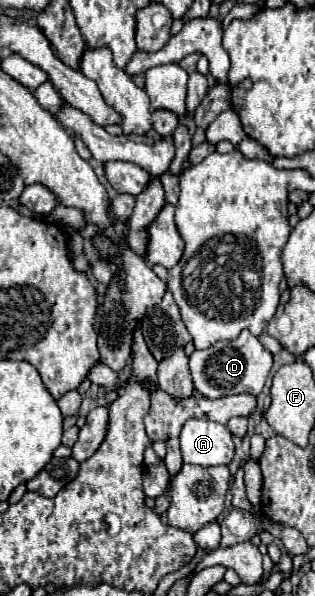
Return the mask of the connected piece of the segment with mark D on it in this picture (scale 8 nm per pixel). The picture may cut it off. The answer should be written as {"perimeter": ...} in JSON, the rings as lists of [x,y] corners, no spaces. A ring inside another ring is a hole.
{"perimeter":[[[243,329],[237,339],[217,341],[205,351],[195,351],[189,357],[189,367],[195,381],[195,389],[209,399],[225,397],[229,393],[249,393],[257,397],[273,367],[273,355],[261,345],[259,337],[255,337],[249,329]]]}

